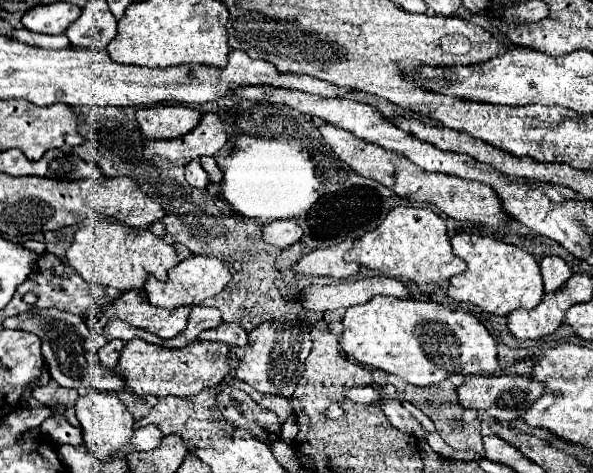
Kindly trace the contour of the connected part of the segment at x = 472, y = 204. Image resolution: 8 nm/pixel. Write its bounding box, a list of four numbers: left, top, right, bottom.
[320,125,508,231]

